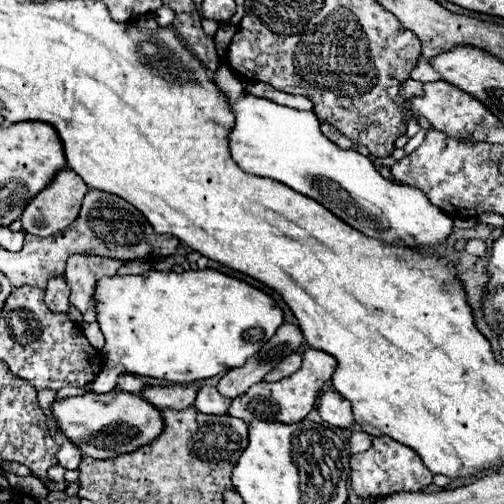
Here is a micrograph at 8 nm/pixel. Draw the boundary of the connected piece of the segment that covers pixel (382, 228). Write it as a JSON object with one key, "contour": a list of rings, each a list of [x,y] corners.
{"contour":[[[225,64],[215,72],[215,84],[227,94],[237,118],[229,136],[229,148],[243,172],[283,182],[295,192],[323,204],[351,228],[385,244],[425,248],[447,242],[453,230],[451,216],[435,208],[417,188],[385,180],[367,156],[333,144],[321,132],[313,112],[293,110],[267,98],[243,94],[245,82]]]}

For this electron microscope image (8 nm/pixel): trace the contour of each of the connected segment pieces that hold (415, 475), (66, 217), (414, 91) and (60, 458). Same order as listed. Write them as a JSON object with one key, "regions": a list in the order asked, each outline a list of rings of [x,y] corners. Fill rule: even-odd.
{"regions":[[[[375,436],[367,452],[351,456],[351,488],[359,498],[385,498],[397,492],[425,492],[433,482],[431,470],[415,454],[415,450],[391,440],[389,436]]],[[[63,168],[55,174],[55,178],[51,180],[49,186],[45,186],[31,202],[29,206],[23,210],[23,216],[21,216],[21,222],[23,222],[23,230],[29,232],[29,234],[35,234],[35,236],[53,236],[61,230],[65,230],[79,214],[81,210],[81,202],[83,202],[83,196],[87,194],[87,184],[75,174],[71,172],[69,168]]],[[[405,80],[401,84],[401,94],[405,96],[405,100],[411,100],[415,96],[421,96],[423,94],[423,84],[421,82],[415,82],[415,80]]],[[[65,440],[57,452],[57,464],[63,466],[65,470],[75,470],[81,462],[81,450],[75,448],[75,444],[71,444],[69,440]]]]}

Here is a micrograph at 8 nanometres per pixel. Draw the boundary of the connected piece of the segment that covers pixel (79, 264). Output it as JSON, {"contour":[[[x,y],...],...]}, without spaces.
{"contour":[[[75,254],[67,260],[65,278],[71,288],[71,304],[77,306],[81,312],[89,308],[89,302],[93,300],[95,280],[101,276],[115,276],[117,270],[123,266],[123,262],[113,258],[101,258],[101,256],[83,256]]]}

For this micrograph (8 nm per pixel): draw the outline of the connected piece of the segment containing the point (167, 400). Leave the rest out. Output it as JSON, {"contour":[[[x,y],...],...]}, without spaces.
{"contour":[[[169,384],[169,386],[145,386],[141,390],[141,398],[153,404],[155,408],[173,408],[185,410],[193,406],[197,396],[197,388],[191,384]]]}

